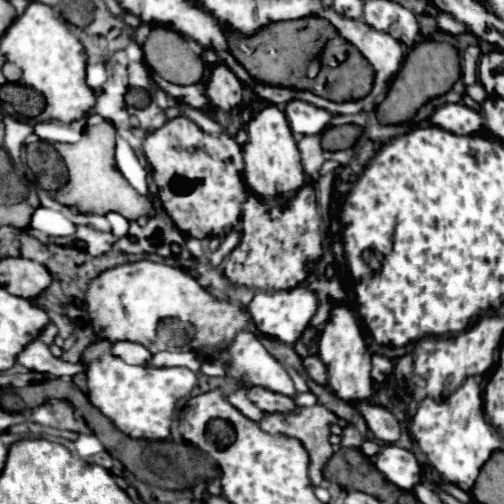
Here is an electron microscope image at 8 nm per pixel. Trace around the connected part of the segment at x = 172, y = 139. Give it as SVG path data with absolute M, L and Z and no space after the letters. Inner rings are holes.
M184 115L168 119L144 139L144 155L152 167L158 197L176 227L196 239L222 237L238 227L248 189L224 143Z

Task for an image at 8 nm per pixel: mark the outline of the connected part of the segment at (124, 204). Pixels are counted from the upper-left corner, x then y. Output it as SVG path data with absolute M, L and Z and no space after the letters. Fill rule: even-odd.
M90 115L82 139L78 143L60 143L56 147L60 156L66 161L68 179L66 185L56 192L56 200L68 207L76 207L80 213L106 215L116 211L128 221L148 217L152 211L152 201L140 195L114 167L114 125L98 115Z

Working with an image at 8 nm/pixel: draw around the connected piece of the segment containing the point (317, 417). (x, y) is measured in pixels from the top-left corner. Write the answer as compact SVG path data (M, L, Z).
M316 403L312 407L298 407L296 411L288 411L288 413L266 413L258 421L258 427L268 433L282 433L282 435L296 437L304 445L304 449L310 453L310 481L312 481L312 485L320 485L324 481L322 469L328 463L328 459L332 457L332 445L330 445L328 437L330 437L330 425L334 425L334 423L338 423L338 417L330 409L326 409L322 403Z

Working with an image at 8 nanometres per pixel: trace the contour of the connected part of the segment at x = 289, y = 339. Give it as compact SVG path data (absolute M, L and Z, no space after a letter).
M296 285L294 289L284 289L284 291L258 291L252 303L248 305L248 311L260 333L292 345L300 337L300 333L308 327L312 315L316 313L316 307L318 299L314 291L306 285Z

